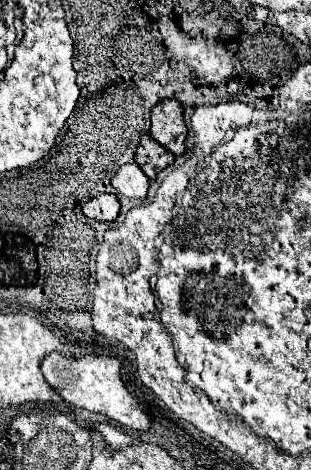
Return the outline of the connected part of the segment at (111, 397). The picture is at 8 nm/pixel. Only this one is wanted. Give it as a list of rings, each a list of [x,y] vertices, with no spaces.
[[[58,352],[48,354],[42,362],[42,372],[48,380],[48,384],[70,404],[90,410],[90,412],[98,412],[108,416],[110,420],[126,426],[128,430],[134,432],[146,432],[150,430],[150,418],[144,410],[140,410],[140,406],[136,404],[136,400],[132,398],[132,394],[126,390],[122,378],[120,378],[120,362],[116,358],[108,358],[108,356],[82,356],[76,360],[70,360]]]

